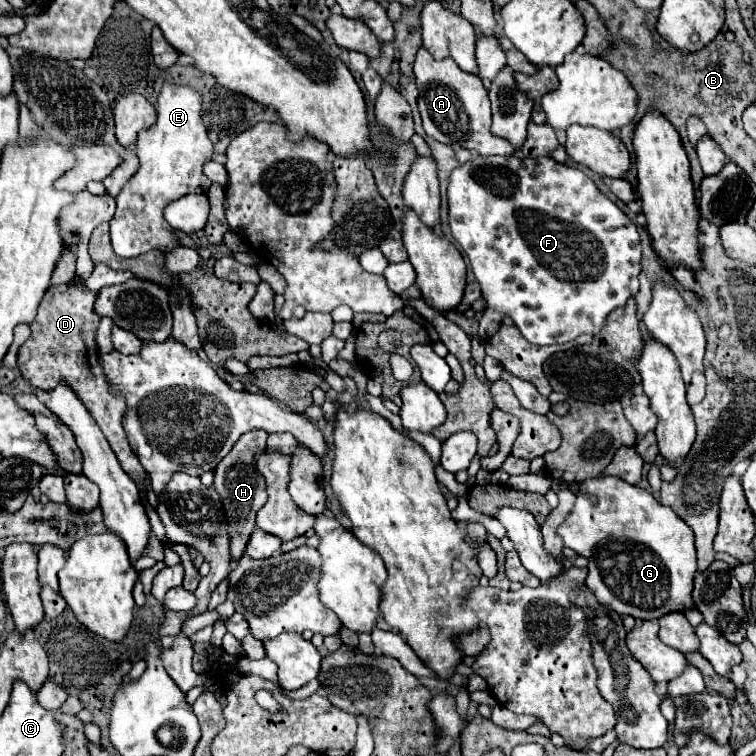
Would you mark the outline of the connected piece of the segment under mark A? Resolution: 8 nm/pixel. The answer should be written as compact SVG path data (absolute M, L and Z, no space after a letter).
M425 48L419 50L413 70L419 86L419 112L427 136L435 138L437 142L449 144L453 148L467 148L481 156L515 154L515 148L511 148L507 140L491 134L491 106L487 90L479 80L479 76L463 72L451 58L445 60L431 58Z

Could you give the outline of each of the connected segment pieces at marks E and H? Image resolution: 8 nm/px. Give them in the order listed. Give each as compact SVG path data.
M165 84L157 98L157 122L139 132L137 138L139 170L117 196L117 212L111 220L111 242L117 256L131 258L149 250L171 252L179 246L175 230L167 226L163 210L169 202L193 194L207 192L211 180L203 174L203 164L213 160L213 142L201 120L201 96L189 86Z
M251 430L239 438L239 444L233 446L233 450L219 462L215 470L215 490L219 492L225 508L225 520L229 524L229 540L231 540L231 558L239 560L245 554L245 546L255 530L255 516L257 510L267 502L267 490L265 480L255 468L255 454L265 450L267 432L263 430Z

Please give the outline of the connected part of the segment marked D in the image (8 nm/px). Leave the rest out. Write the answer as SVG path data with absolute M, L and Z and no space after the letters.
M85 284L79 286L51 286L37 310L37 318L31 324L31 338L19 348L17 356L17 366L21 370L21 376L35 388L41 390L51 390L55 388L61 380L65 380L83 400L99 428L103 430L107 442L111 444L119 464L123 470L131 476L131 480L139 486L143 494L147 494L149 478L145 468L139 464L135 452L131 450L125 430L121 426L123 412L125 412L125 402L121 396L113 396L109 392L109 382L107 376L101 368L99 360L99 350L95 344L95 330L99 326L99 316L93 312L97 292L91 292Z

